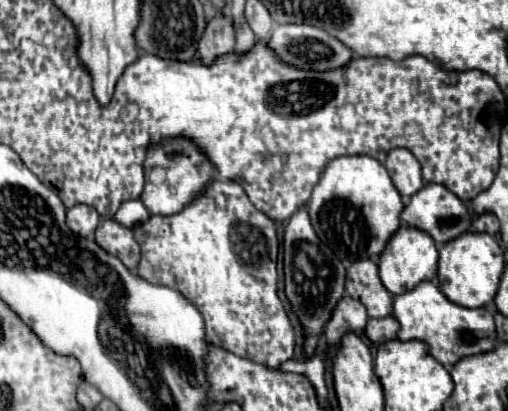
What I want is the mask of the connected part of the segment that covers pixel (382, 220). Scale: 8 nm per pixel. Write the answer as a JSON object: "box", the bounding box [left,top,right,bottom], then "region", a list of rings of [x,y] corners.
{"box":[307,154,403,264],"region":[[[357,154],[333,158],[325,166],[307,210],[321,242],[325,242],[343,264],[351,264],[361,258],[375,260],[383,252],[387,240],[401,224],[403,202],[385,166],[371,156]]]}

